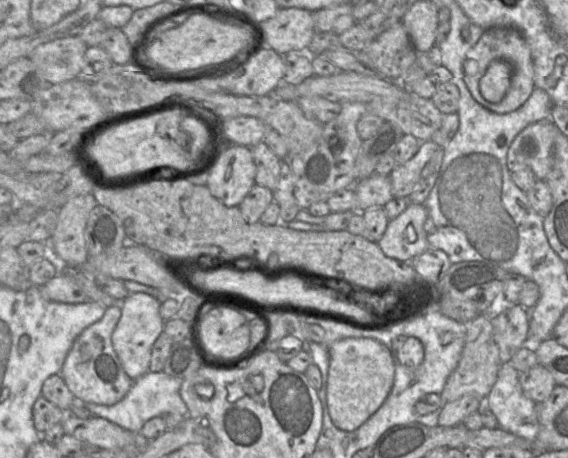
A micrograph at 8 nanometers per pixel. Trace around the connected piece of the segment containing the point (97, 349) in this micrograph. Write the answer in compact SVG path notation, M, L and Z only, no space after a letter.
M119 302L108 307L104 316L94 324L84 329L75 339L69 350L60 376L69 391L85 403L110 406L119 402L132 386L132 380L122 368L116 352L113 349L111 336L121 317Z

